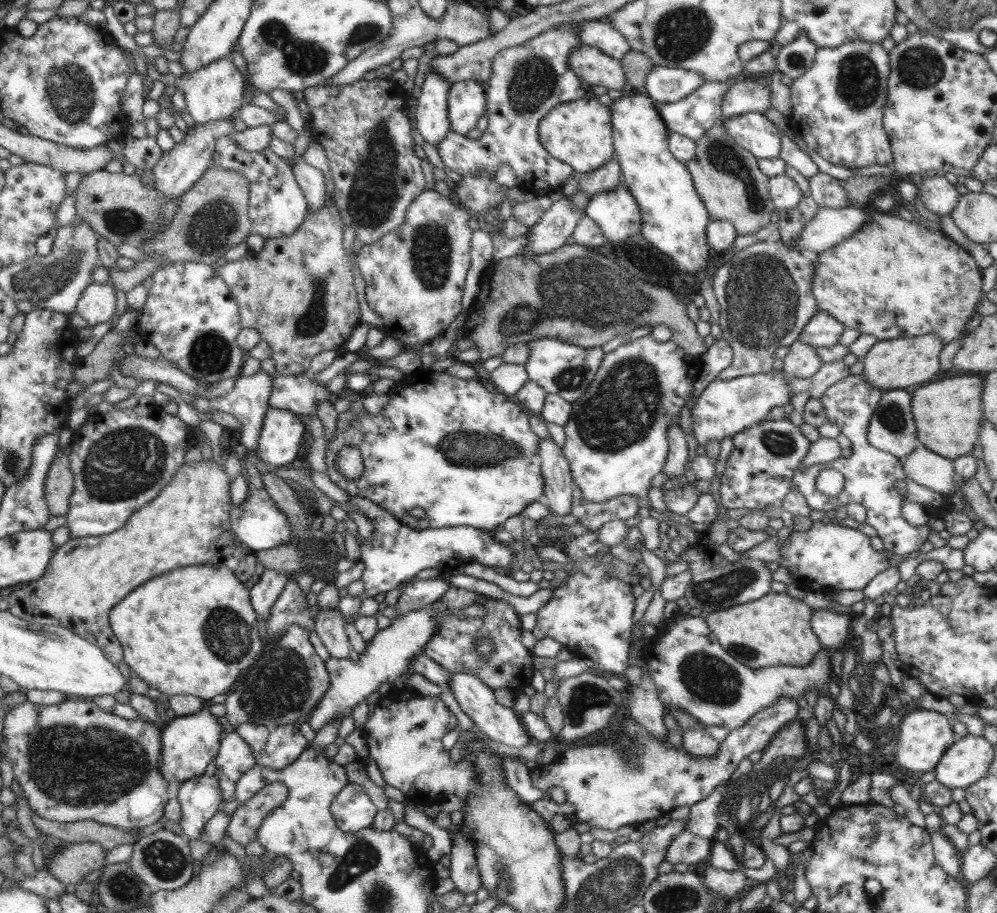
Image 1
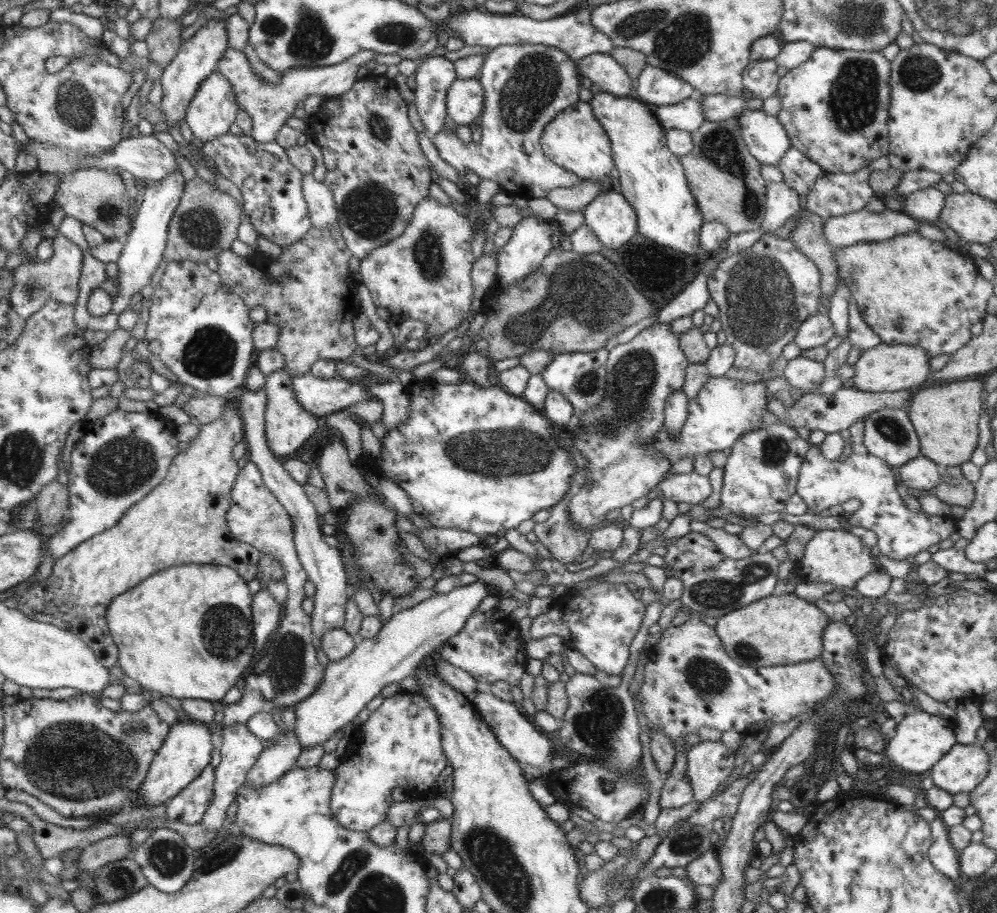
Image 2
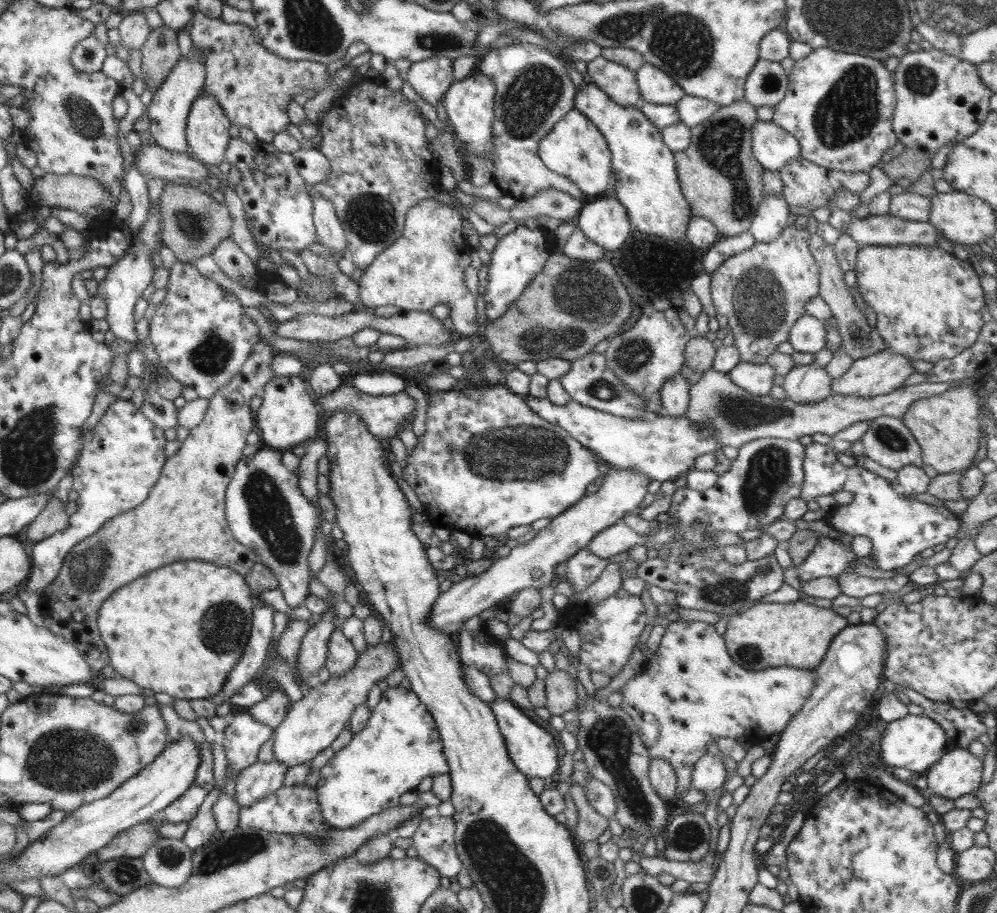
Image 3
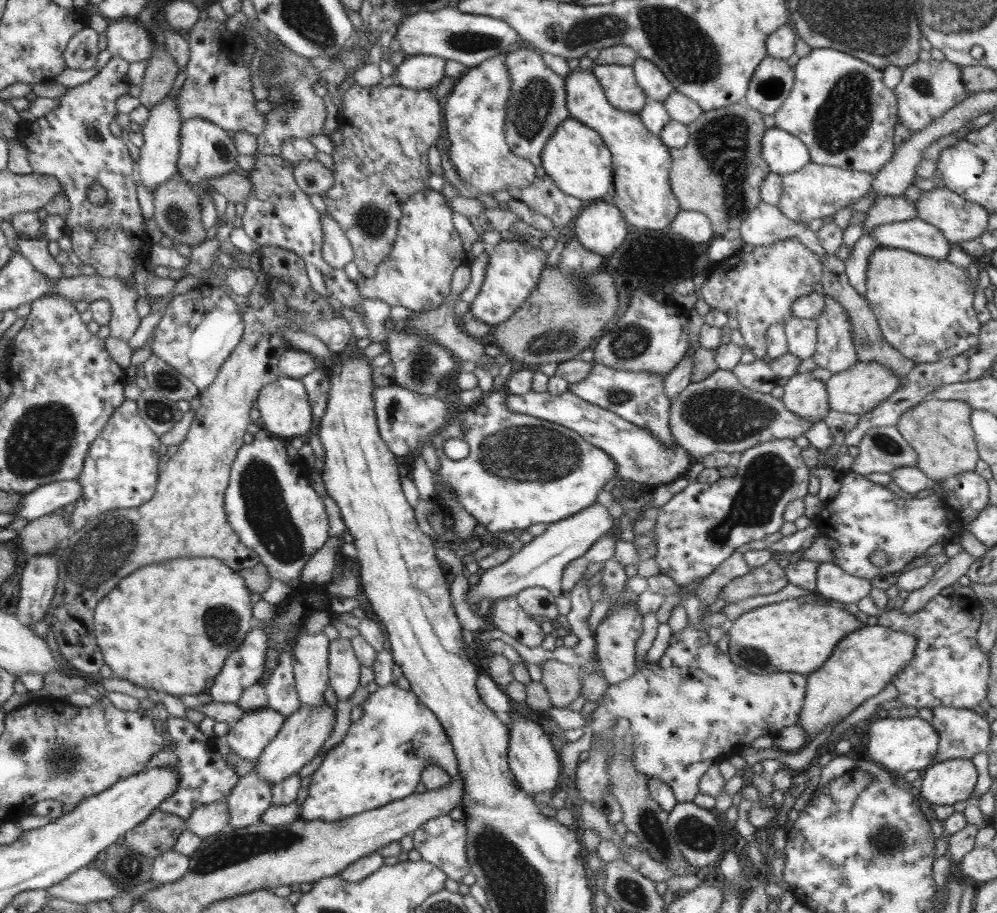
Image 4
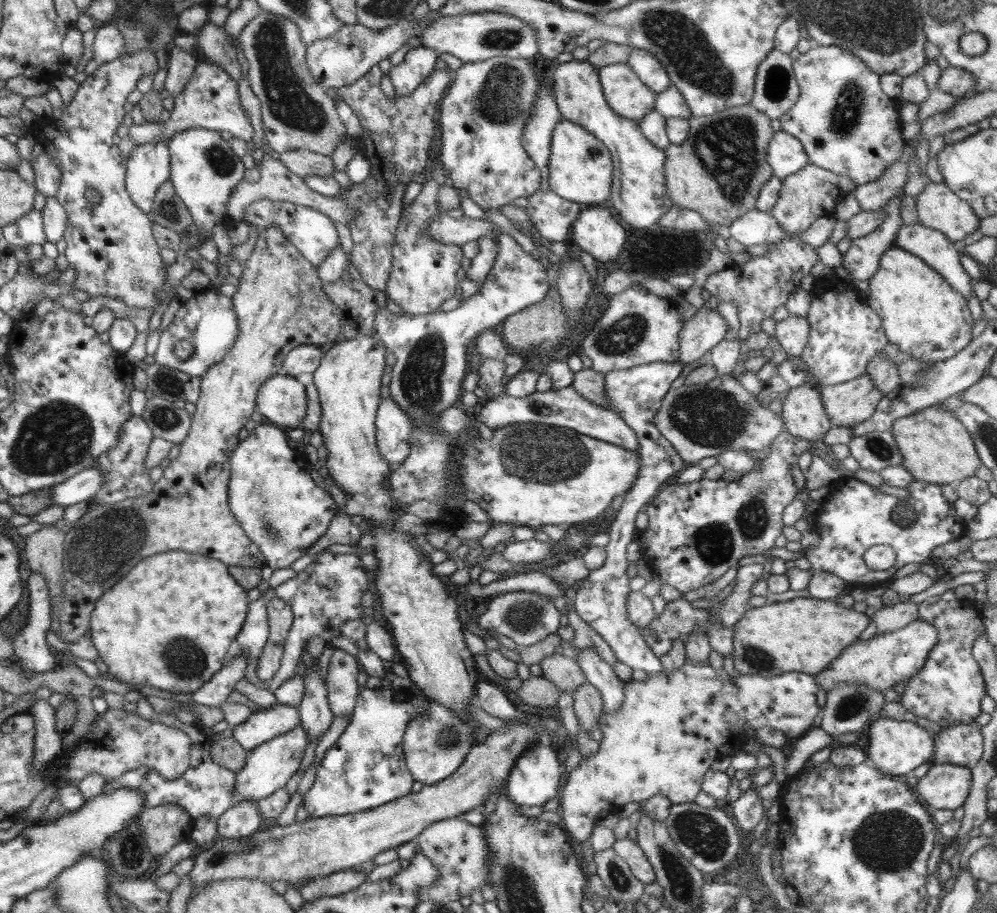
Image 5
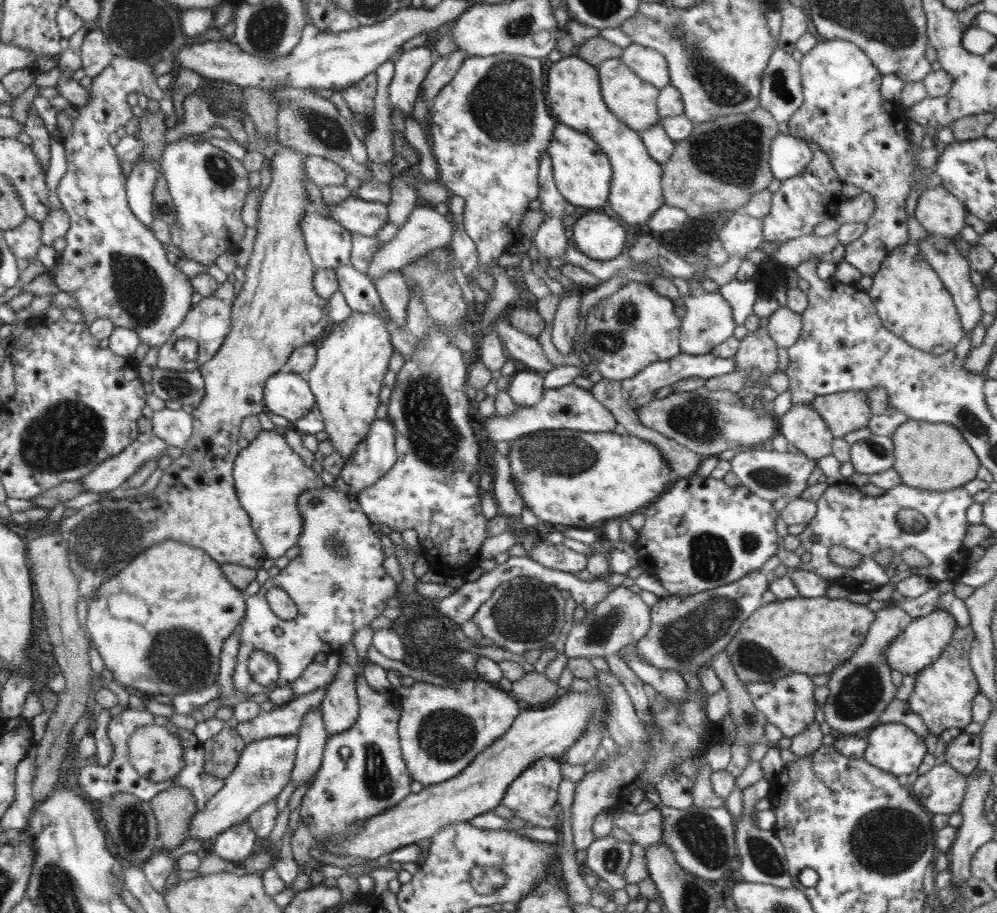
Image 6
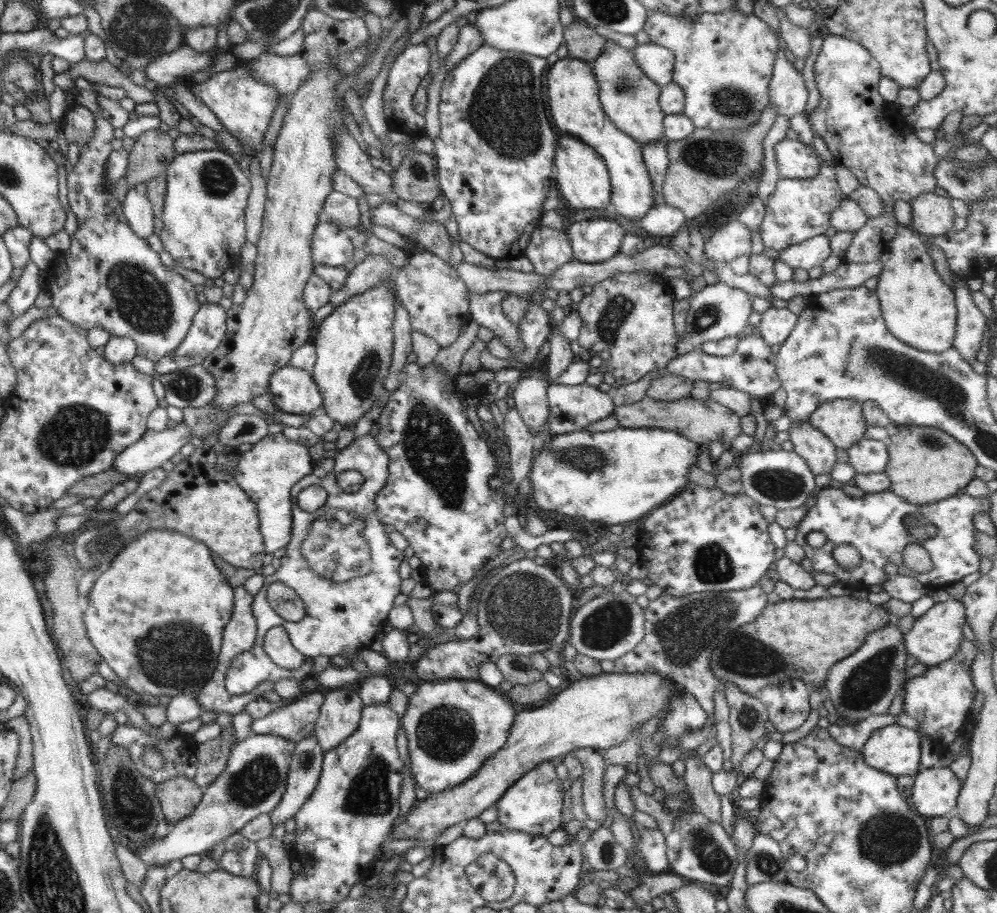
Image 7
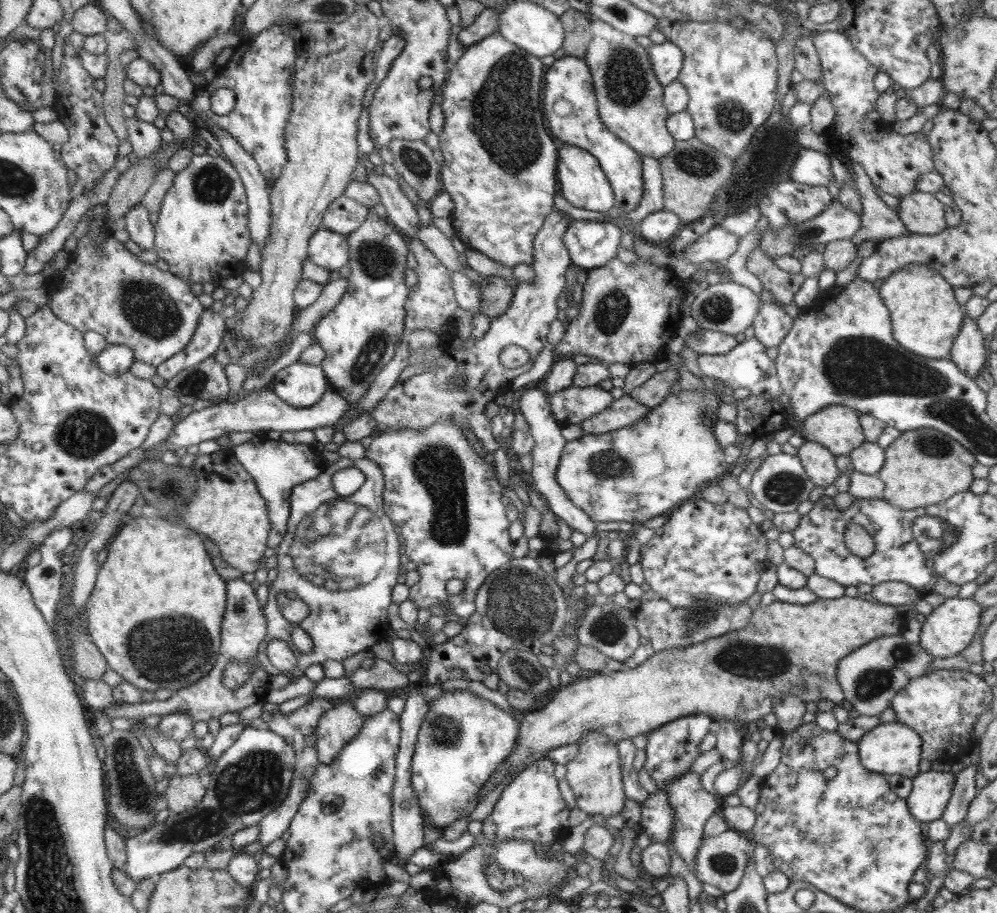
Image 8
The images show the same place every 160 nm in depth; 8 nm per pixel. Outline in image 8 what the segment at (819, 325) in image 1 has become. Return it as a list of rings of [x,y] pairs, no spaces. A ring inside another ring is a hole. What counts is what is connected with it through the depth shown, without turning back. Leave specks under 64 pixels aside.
[[[760,301],[753,320],[755,337],[768,349],[776,348],[792,328],[793,318],[782,308]]]

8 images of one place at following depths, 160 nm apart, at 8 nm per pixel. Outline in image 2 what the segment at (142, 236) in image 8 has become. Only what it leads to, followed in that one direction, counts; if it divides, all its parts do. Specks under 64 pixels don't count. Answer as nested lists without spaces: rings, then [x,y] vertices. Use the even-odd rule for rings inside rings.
[[[211,19],[192,38],[182,43],[176,57],[164,68],[161,77],[163,96],[160,110],[163,115],[163,121],[166,122],[167,126],[170,126],[168,125],[168,121],[170,121],[172,124],[178,124],[175,126],[180,128],[180,122],[185,118],[188,105],[196,94],[198,86],[216,71],[216,66],[228,46],[229,42],[224,19]]]

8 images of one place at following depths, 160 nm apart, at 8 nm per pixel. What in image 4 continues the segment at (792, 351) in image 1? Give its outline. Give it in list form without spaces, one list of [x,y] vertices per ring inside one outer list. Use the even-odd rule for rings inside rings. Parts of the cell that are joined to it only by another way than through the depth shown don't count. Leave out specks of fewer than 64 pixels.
[[[795,373],[789,378],[783,389],[784,394],[780,400],[784,403],[784,406],[812,424],[822,421],[831,409],[825,382],[816,379],[812,373]]]

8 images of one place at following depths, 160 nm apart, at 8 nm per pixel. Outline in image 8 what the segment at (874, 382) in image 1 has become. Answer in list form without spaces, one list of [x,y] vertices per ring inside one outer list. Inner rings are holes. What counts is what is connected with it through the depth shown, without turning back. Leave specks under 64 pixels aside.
[[[830,405],[805,418],[801,434],[806,441],[816,441],[835,456],[849,455],[860,446],[864,436],[859,414],[844,405]]]

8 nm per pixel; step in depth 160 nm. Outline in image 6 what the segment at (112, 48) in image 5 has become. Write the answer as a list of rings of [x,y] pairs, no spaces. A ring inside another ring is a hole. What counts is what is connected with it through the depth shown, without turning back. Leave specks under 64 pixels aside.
[[[89,31],[82,42],[82,69],[90,78],[98,76],[106,66],[110,65],[112,58],[111,44],[100,31]]]

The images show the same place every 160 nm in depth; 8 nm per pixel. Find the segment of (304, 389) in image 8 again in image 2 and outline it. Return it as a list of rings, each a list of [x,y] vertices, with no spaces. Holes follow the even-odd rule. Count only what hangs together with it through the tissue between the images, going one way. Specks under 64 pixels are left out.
[[[283,368],[267,374],[265,380],[265,437],[274,456],[285,459],[292,456],[318,430],[318,422],[316,416],[300,406],[293,391],[293,377]]]

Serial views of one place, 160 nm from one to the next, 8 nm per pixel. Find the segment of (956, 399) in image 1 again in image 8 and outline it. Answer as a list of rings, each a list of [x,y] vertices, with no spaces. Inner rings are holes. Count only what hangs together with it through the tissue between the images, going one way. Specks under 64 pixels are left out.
[[[914,429],[904,431],[894,442],[885,448],[885,461],[877,478],[885,484],[883,500],[900,510],[915,510],[938,505],[952,498],[956,493],[969,491],[975,480],[972,474],[976,464],[974,455],[951,436],[934,429]]]

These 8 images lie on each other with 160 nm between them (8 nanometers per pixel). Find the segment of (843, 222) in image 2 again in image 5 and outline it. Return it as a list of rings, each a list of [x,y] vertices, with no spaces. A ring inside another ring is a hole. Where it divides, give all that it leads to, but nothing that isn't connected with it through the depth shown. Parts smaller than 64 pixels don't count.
[[[922,223],[902,225],[895,238],[896,246],[921,258],[940,276],[963,294],[967,300],[973,290],[974,281],[962,266],[959,252],[942,232]]]

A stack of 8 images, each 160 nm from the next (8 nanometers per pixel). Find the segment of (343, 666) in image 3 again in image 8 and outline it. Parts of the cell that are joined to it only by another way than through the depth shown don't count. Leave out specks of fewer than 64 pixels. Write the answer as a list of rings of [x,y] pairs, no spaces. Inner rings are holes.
[[[336,700],[334,706],[326,710],[320,717],[317,726],[317,741],[315,744],[319,763],[331,764],[338,757],[340,750],[359,733],[363,725],[363,716],[348,700]]]

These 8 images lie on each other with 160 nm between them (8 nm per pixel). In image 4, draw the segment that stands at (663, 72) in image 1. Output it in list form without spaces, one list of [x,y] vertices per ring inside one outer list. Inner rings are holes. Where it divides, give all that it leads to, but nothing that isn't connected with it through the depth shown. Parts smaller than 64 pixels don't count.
[[[637,58],[632,65],[635,80],[649,100],[664,102],[675,91],[668,78],[652,62]]]

